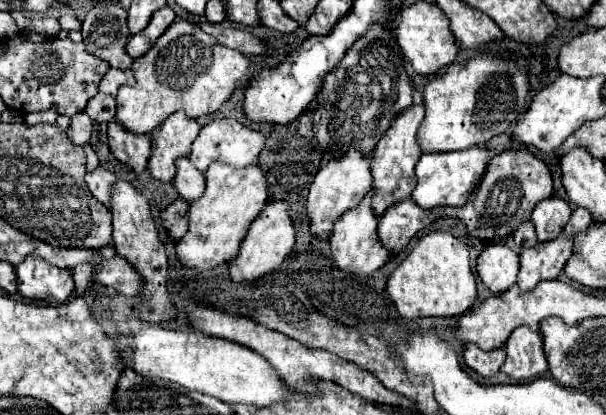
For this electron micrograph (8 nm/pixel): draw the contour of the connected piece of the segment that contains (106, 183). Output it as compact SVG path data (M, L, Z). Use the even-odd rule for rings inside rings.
M97 166L95 170L91 170L91 172L87 172L85 174L85 182L87 182L87 186L89 186L89 190L97 196L97 200L101 200L107 208L109 208L109 204L107 204L107 192L109 192L109 188L111 188L111 184L117 180L117 176L113 174L113 172L109 172L109 170L105 170L103 166Z

